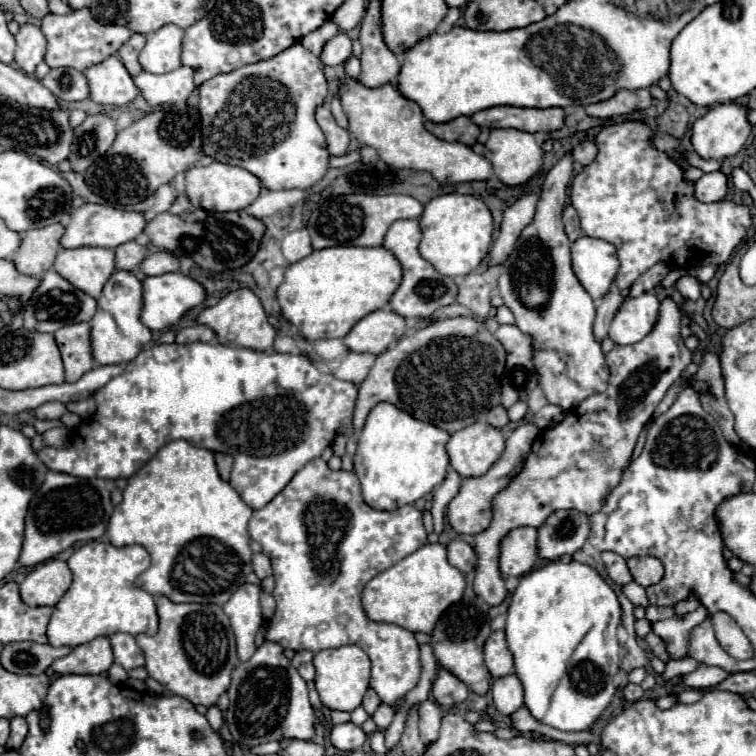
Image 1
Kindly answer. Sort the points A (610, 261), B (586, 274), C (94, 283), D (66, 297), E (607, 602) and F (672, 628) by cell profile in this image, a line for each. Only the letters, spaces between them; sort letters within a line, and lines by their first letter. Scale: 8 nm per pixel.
A B
C
D
E
F

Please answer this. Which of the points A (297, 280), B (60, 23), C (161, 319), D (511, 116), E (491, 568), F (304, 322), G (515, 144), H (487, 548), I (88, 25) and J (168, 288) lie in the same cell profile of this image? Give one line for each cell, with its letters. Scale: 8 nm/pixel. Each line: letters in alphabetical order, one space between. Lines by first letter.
A F
B I
C J
D
E H
G

